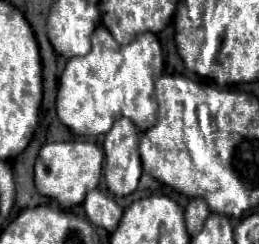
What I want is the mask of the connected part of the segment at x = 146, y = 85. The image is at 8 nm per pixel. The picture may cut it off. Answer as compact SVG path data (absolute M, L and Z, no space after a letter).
M98 26L92 36L90 54L70 58L60 76L56 98L58 118L78 136L106 134L122 116L130 118L136 128L144 132L156 122L158 104L154 85L163 68L163 51L152 32L144 32L134 42L120 46L104 26Z

